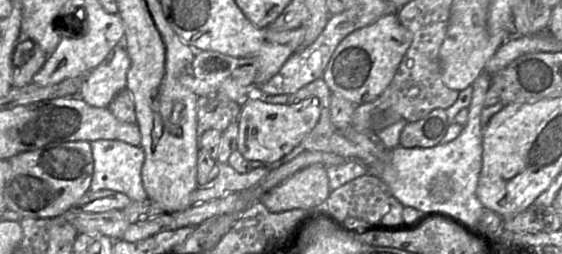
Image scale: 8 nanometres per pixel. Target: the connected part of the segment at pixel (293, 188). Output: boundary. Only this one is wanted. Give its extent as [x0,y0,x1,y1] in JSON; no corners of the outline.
[261,164,330,213]

